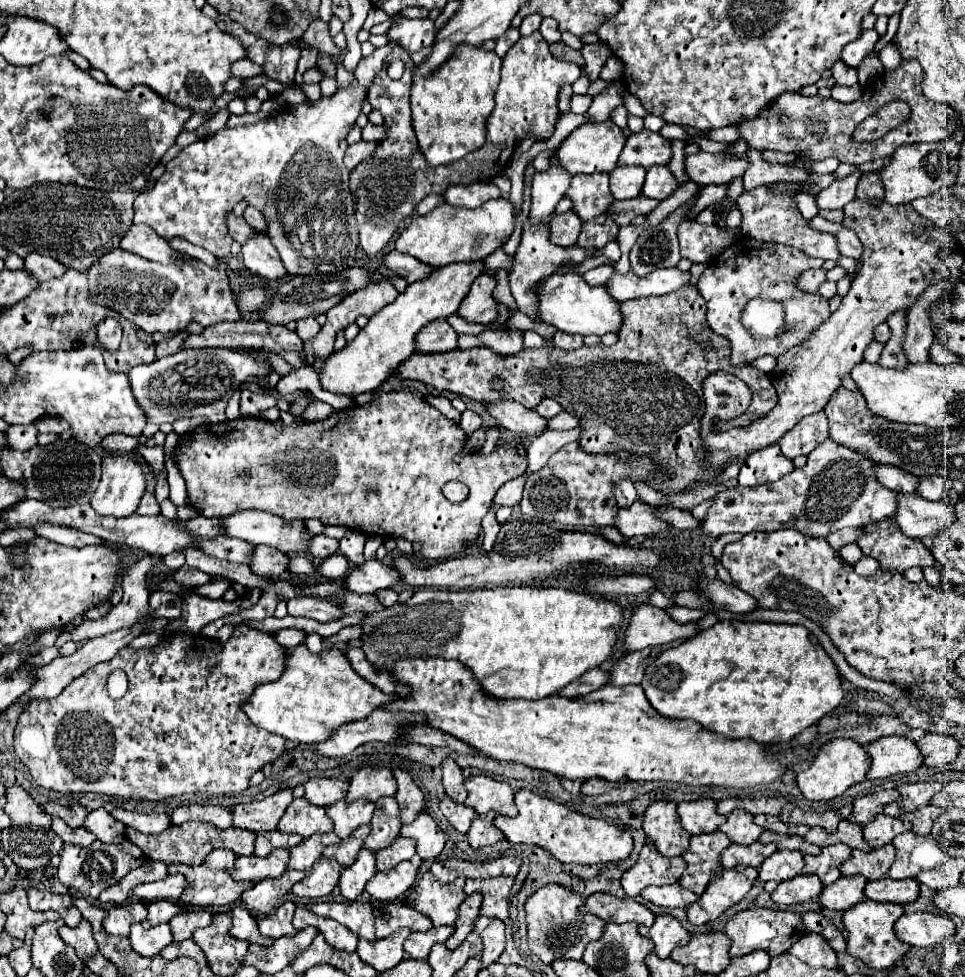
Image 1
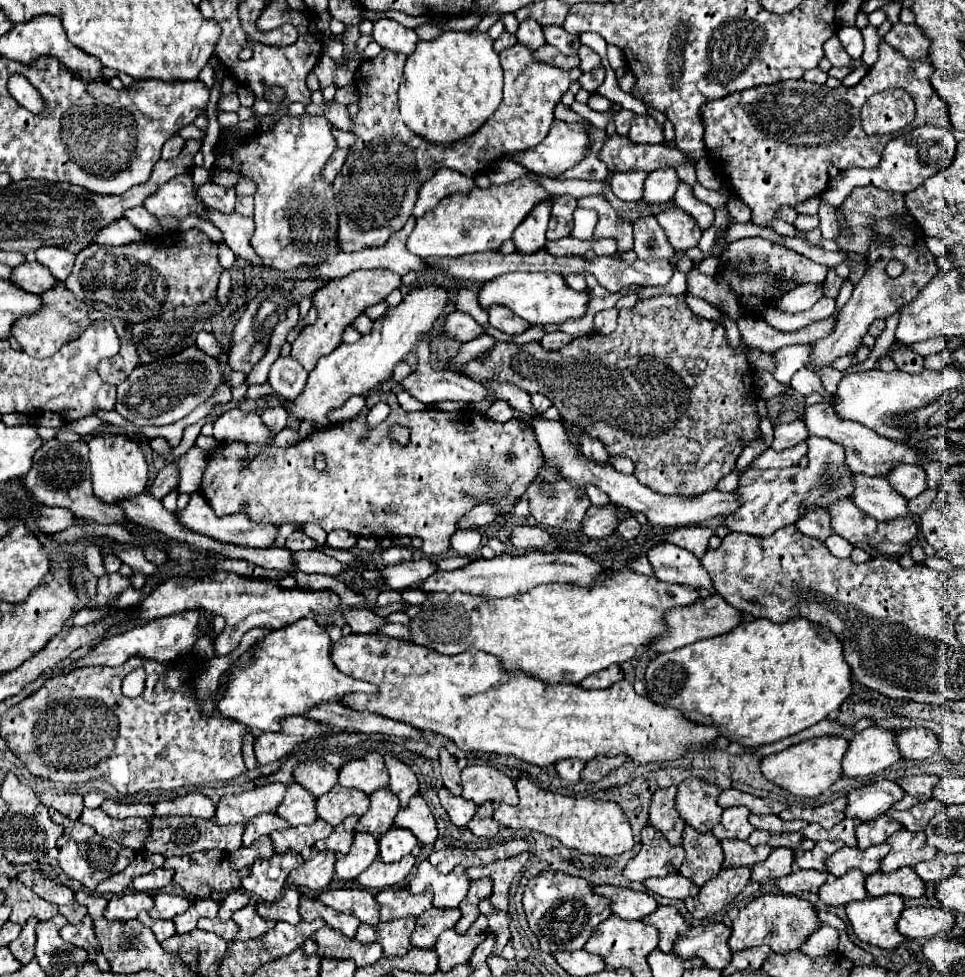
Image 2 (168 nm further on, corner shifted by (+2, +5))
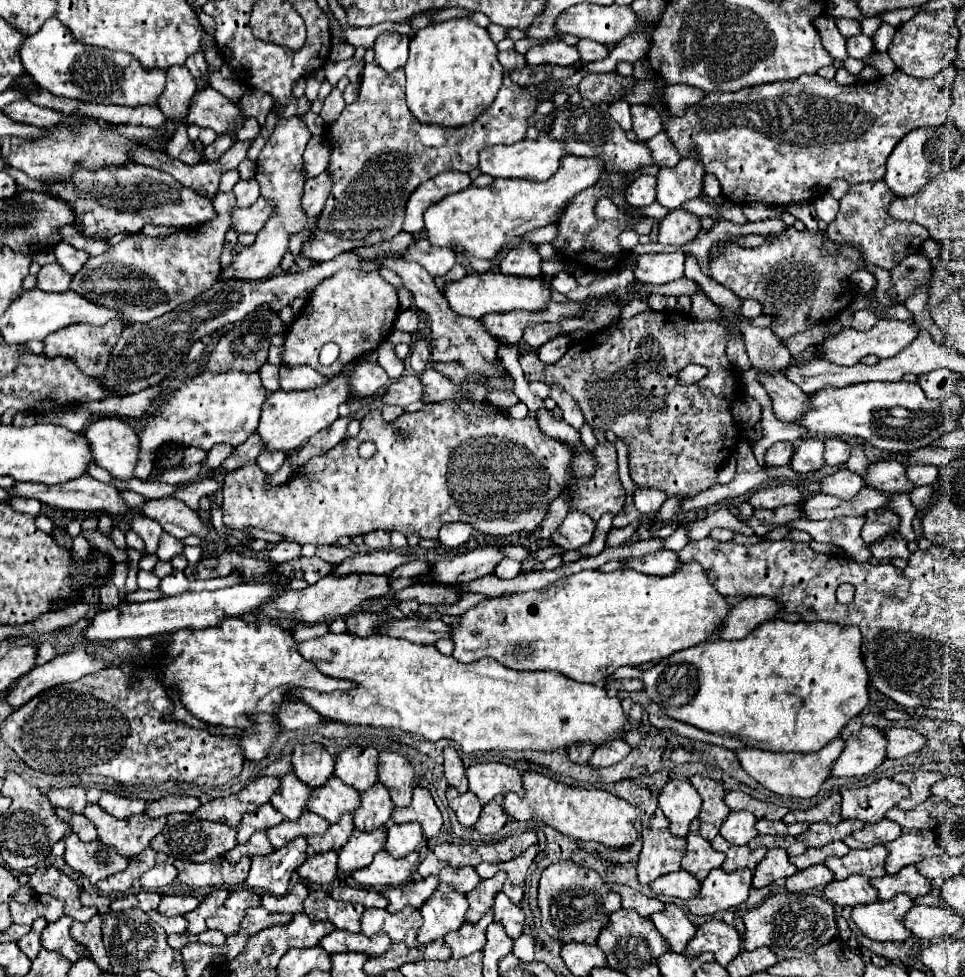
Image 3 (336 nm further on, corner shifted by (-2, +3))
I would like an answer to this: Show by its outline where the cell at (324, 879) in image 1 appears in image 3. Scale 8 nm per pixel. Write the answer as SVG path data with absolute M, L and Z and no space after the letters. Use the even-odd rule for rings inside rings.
M315 852L297 868L297 874L313 884L331 884L337 876L337 852Z

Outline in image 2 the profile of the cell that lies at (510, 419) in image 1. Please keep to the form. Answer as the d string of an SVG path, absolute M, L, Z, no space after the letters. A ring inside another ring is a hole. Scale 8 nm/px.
M430 347L429 356L427 352L417 356L418 366L415 372L411 372L401 384L407 392L411 392L411 396L415 396L417 400L421 402L441 402L441 400L457 400L457 402L465 402L465 404L477 404L481 400L491 400L495 402L495 394L491 394L491 390L487 390L483 384L471 380L471 378L465 378L465 376L459 376L457 372L447 372L447 370L433 370L430 364Z

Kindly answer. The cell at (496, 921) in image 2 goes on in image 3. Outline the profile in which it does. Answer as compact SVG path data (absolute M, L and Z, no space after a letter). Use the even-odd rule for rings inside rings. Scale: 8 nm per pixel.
M497 892L495 904L493 904L493 912L495 912L495 920L505 926L505 932L511 938L519 938L521 936L523 924L525 924L525 914L517 904L513 904L505 896L505 892Z

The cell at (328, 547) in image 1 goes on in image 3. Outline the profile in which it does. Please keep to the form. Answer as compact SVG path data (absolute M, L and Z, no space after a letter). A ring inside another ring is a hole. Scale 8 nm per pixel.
M285 540L283 542L277 542L271 550L267 550L267 556L273 562L277 562L277 564L287 562L287 560L299 556L299 554L301 554L301 546L299 544L293 544L293 542L285 542Z

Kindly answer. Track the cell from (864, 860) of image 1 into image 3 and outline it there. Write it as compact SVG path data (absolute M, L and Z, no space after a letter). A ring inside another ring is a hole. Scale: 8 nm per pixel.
M875 846L869 850L849 850L843 858L827 858L825 866L835 874L837 880L845 880L851 874L861 874L867 878L885 876L885 858L887 850L883 846Z

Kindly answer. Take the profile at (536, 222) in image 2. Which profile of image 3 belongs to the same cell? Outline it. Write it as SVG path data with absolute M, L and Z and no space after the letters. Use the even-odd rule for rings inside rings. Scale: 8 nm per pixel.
M525 242L507 254L507 258L499 264L499 270L511 276L535 278L535 276L541 276L539 266L541 266L541 256L535 252L533 244Z

